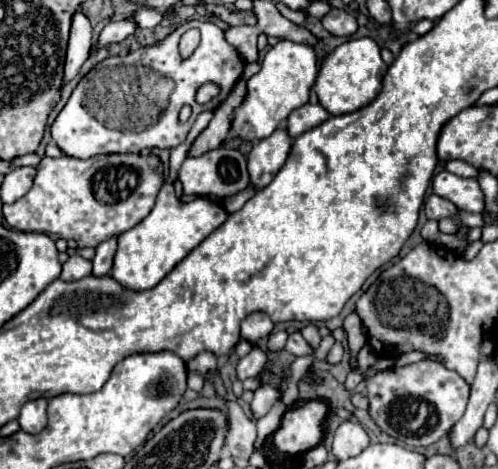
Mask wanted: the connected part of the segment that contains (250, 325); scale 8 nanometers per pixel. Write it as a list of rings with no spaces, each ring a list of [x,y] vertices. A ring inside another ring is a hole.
[[[251,313],[241,323],[241,337],[247,339],[249,343],[255,343],[257,339],[271,335],[271,331],[273,321],[265,313]]]

